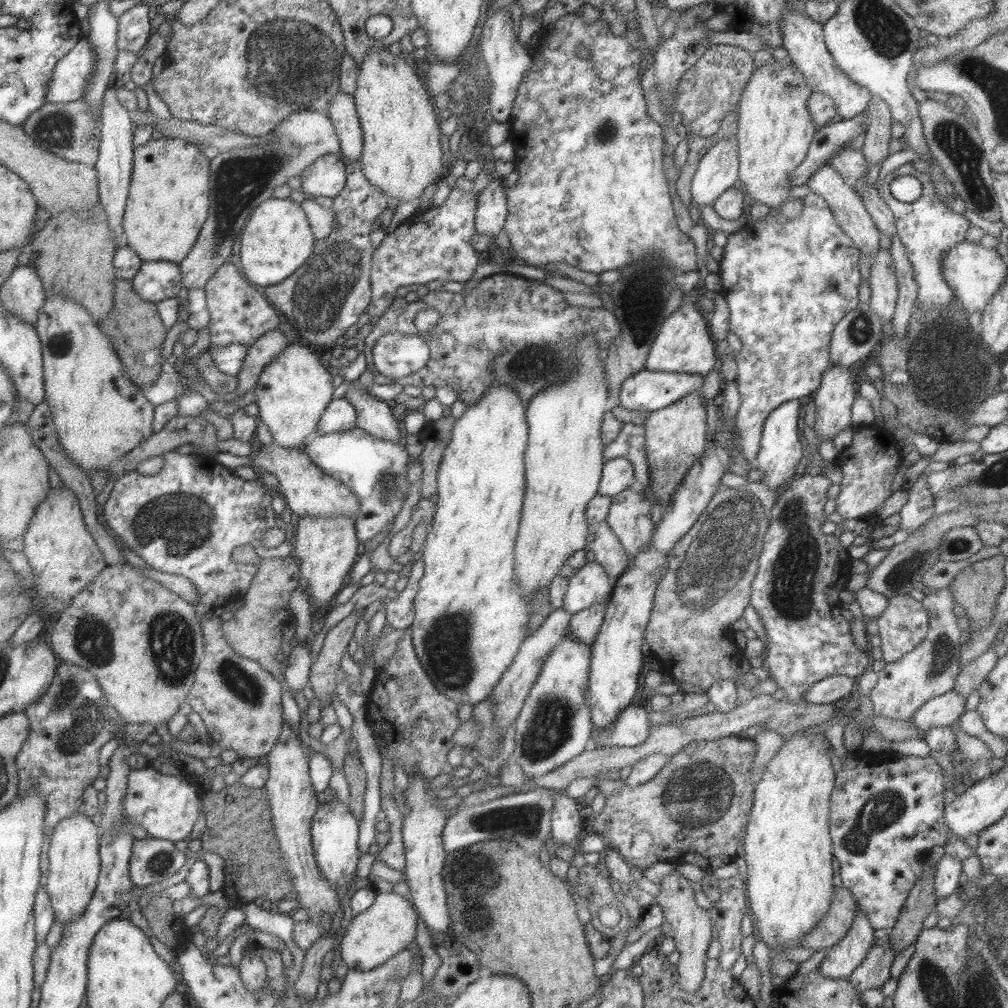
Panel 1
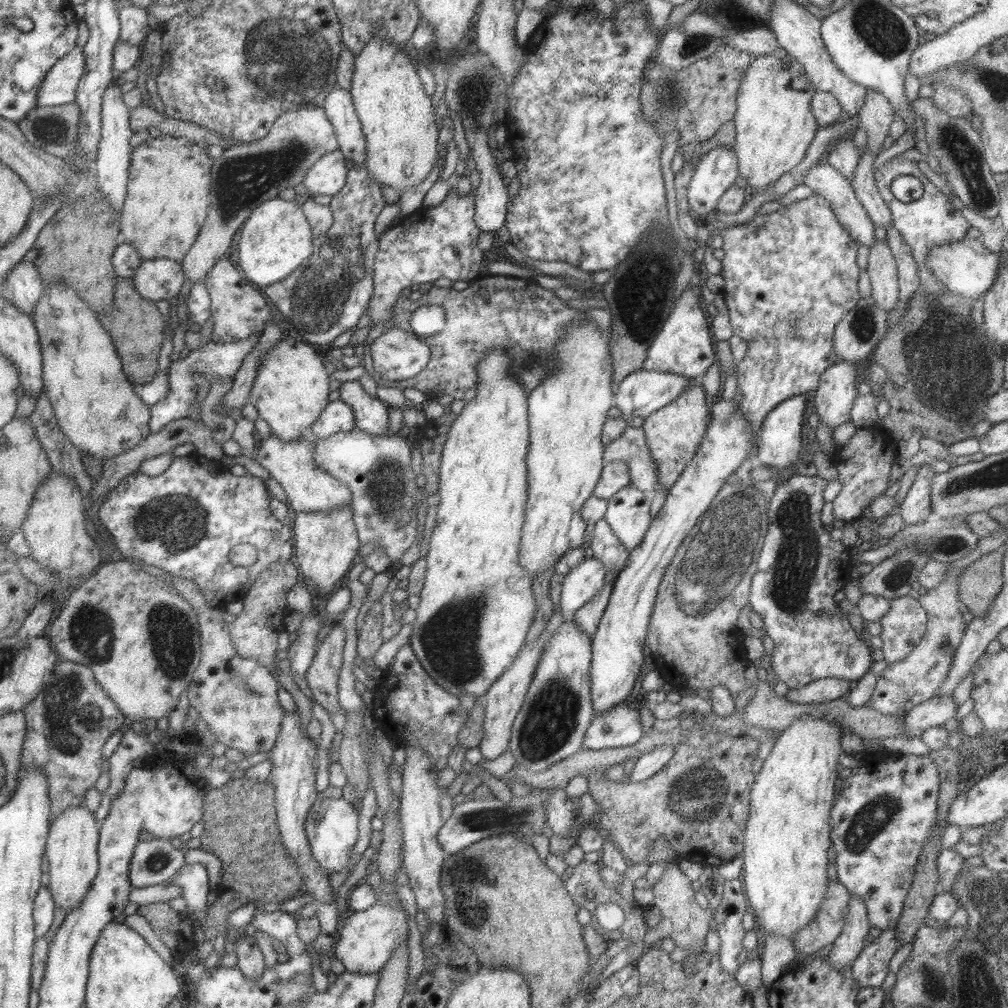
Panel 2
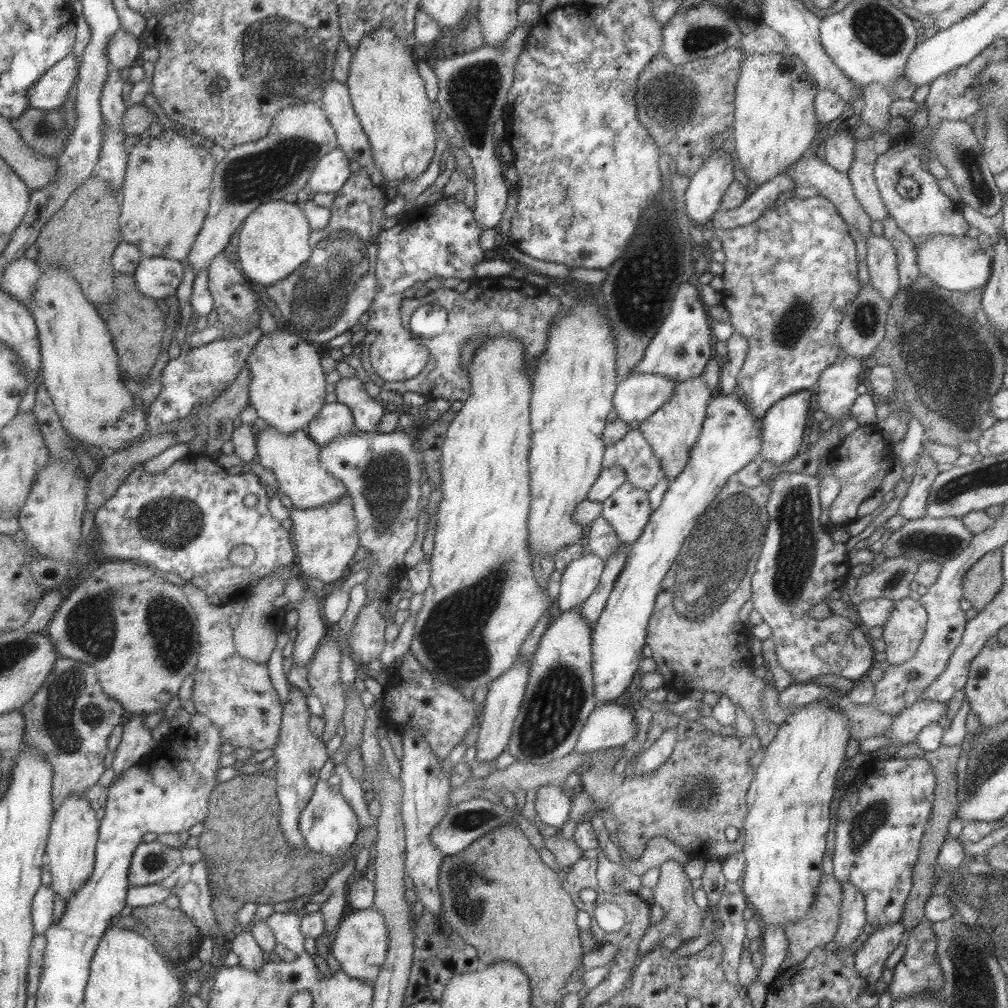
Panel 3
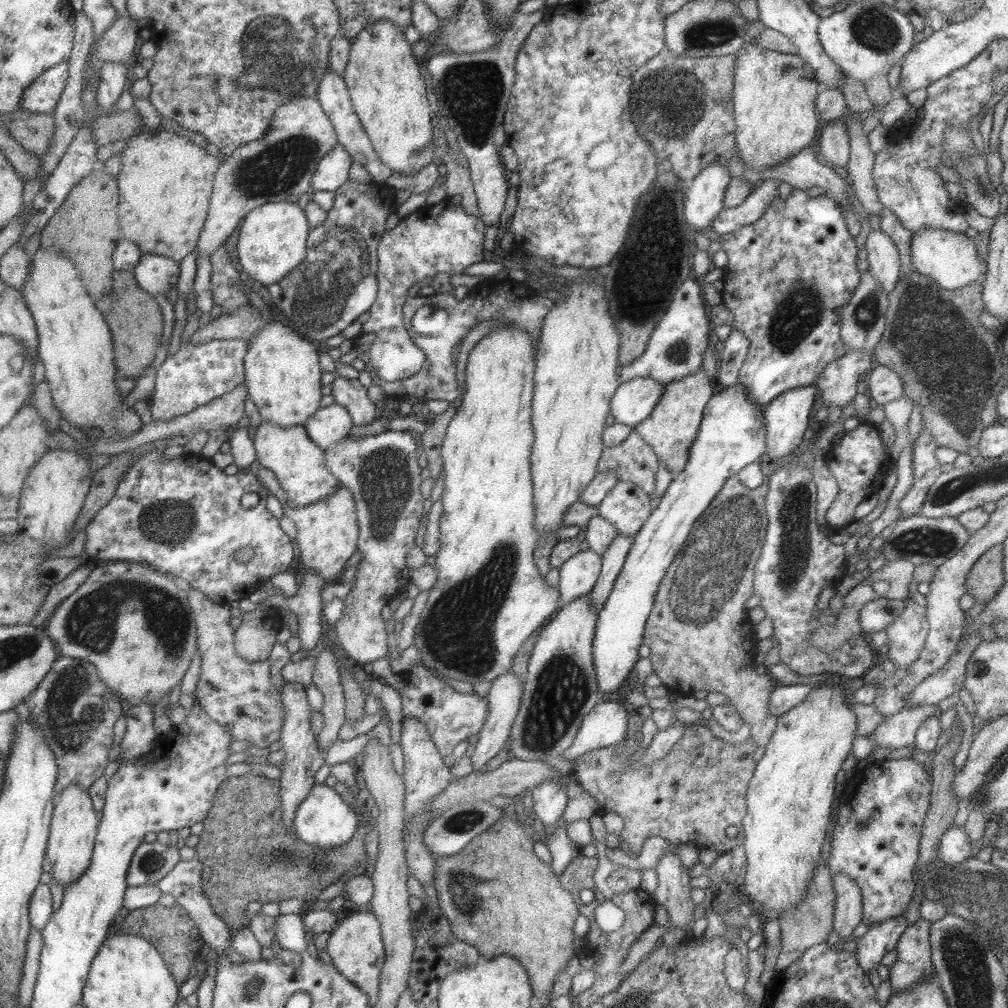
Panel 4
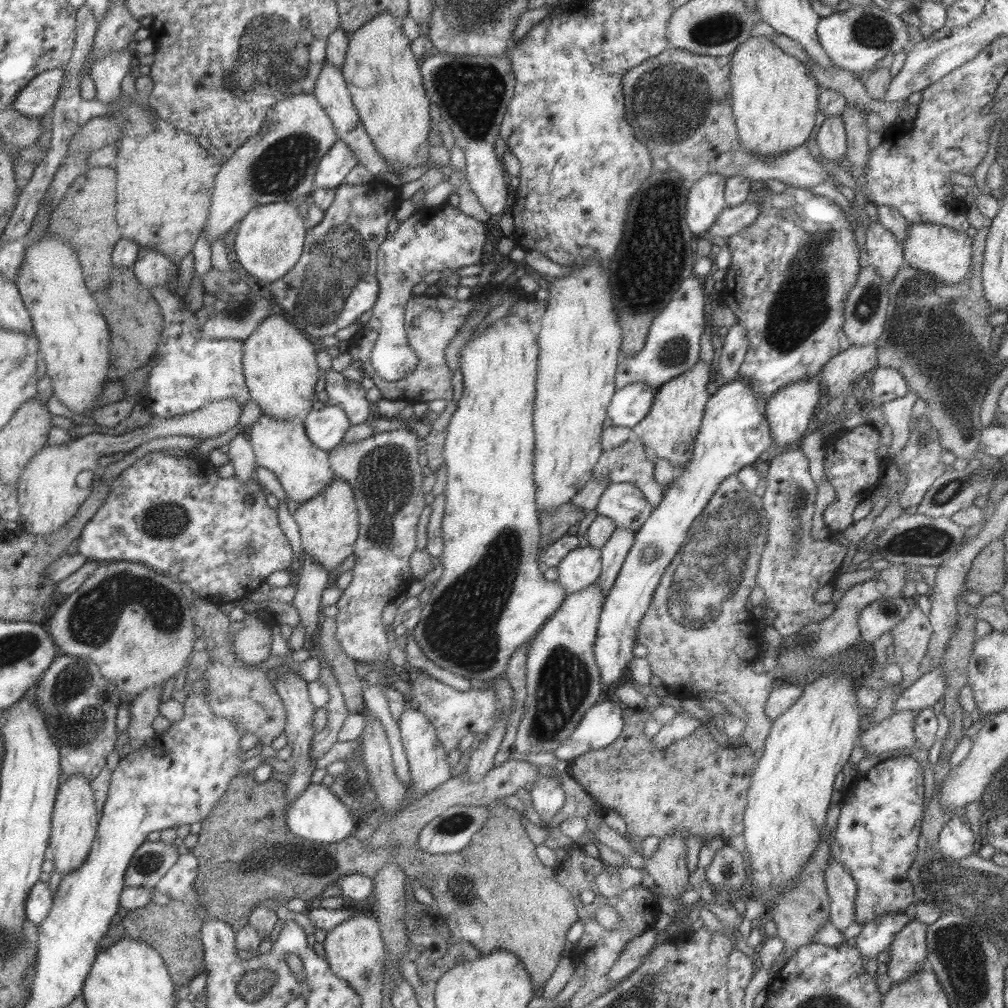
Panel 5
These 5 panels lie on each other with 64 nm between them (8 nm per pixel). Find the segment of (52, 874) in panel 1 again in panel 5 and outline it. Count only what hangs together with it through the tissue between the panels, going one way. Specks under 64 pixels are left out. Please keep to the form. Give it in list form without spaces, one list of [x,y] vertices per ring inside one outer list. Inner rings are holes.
[[[79,773],[67,775],[66,779],[58,785],[55,795],[47,844],[54,866],[61,876],[74,871],[85,860],[95,840],[98,820],[90,780],[84,779]]]

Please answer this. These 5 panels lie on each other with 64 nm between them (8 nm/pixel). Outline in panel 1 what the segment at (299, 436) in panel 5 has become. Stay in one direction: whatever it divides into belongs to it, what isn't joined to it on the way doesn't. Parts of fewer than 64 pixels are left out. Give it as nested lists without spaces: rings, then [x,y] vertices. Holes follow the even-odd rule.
[[[271,441],[266,445],[255,445],[251,459],[254,466],[270,472],[278,480],[285,507],[291,510],[293,517],[345,515],[351,517],[354,522],[358,502],[351,489],[313,464],[303,446],[283,448]]]

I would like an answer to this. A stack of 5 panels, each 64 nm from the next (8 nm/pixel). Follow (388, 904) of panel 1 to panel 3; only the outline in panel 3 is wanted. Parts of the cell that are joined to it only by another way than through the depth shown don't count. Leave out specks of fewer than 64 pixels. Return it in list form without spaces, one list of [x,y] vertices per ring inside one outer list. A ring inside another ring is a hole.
[[[372,907],[359,909],[338,922],[330,937],[329,952],[349,978],[373,985],[387,952],[387,939],[382,914]]]

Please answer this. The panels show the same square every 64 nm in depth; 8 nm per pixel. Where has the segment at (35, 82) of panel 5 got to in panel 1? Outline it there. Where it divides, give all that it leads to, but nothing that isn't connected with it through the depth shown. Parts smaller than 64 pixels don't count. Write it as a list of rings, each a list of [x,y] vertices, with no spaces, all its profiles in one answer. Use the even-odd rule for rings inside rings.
[[[86,37],[80,39],[53,67],[45,103],[63,103],[81,98],[94,71],[94,52]]]

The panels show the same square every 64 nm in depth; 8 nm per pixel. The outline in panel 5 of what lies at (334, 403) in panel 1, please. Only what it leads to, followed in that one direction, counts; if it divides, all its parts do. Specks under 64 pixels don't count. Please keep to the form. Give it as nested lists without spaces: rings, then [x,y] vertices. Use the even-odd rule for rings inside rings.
[[[327,404],[321,409],[309,410],[302,422],[307,438],[321,451],[336,448],[347,428],[351,426],[341,408]]]

